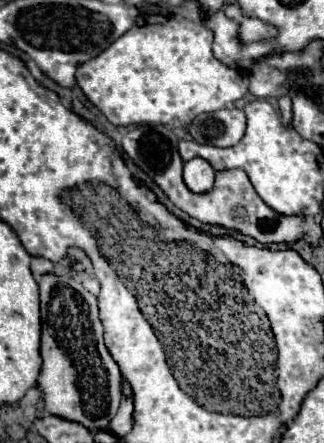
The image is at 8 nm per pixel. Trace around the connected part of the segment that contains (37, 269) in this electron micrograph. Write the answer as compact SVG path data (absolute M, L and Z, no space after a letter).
M33 257L31 261L31 271L33 275L43 275L43 273L55 273L55 265L43 257Z

